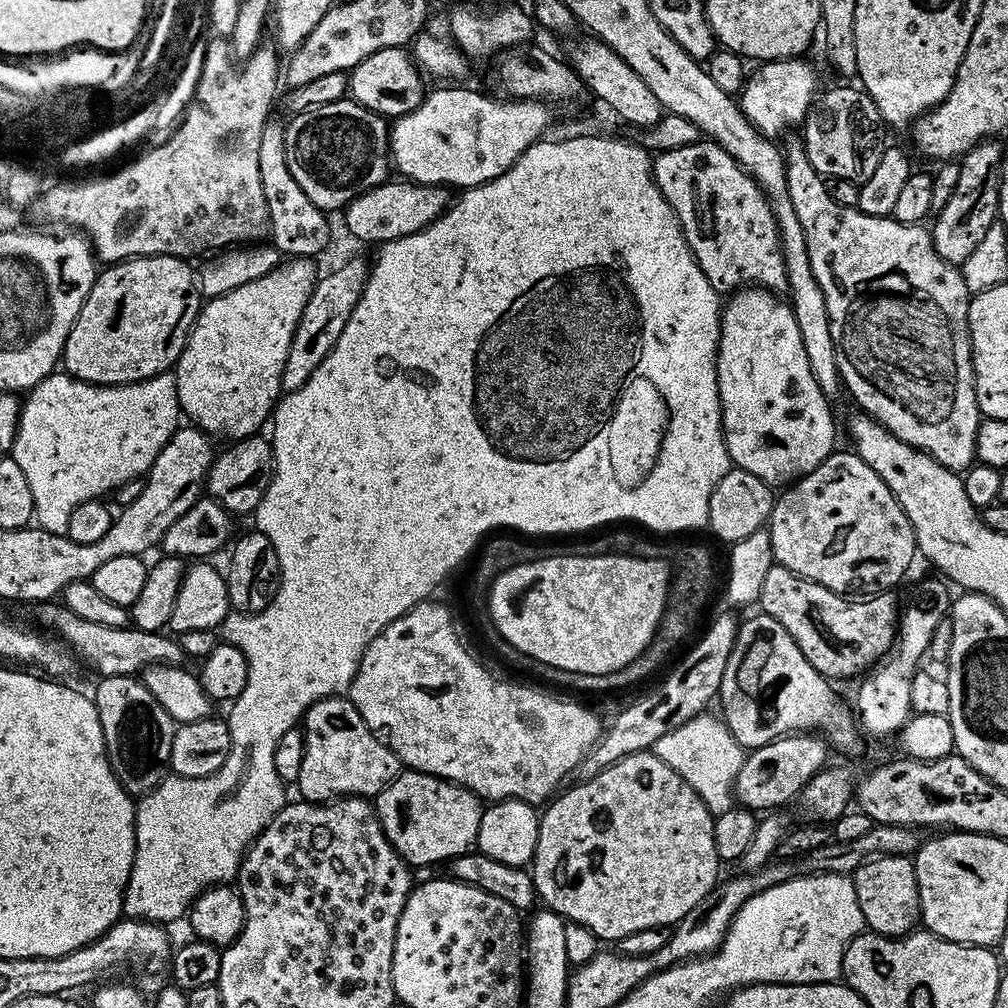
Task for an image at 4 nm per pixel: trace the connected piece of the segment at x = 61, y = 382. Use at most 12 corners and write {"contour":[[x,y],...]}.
{"contour":[[171,371],[23,397],[35,523],[143,477],[181,420]]}

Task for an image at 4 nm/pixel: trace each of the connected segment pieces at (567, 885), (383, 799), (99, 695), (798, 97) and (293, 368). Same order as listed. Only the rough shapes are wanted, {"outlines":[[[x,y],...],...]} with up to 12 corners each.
{"outlines":[[[655,751],[561,791],[539,903],[601,942],[716,887],[713,813]],[[401,770],[374,798],[404,863],[477,847],[481,797]],[[135,675],[94,691],[106,754],[130,794],[164,779],[176,721]],[[804,58],[745,79],[744,117],[763,136],[803,125],[818,92]],[[348,260],[317,279],[282,370],[298,390],[334,350],[368,281]]]}

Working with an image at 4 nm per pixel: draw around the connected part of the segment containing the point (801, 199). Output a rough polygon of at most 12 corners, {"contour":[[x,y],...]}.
{"contour":[[786,186],[855,407],[976,460],[970,293],[923,223]]}

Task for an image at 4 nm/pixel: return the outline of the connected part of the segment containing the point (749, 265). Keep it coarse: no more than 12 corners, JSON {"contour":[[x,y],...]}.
{"contour":[[714,142],[652,177],[716,293],[787,293],[756,179]]}

